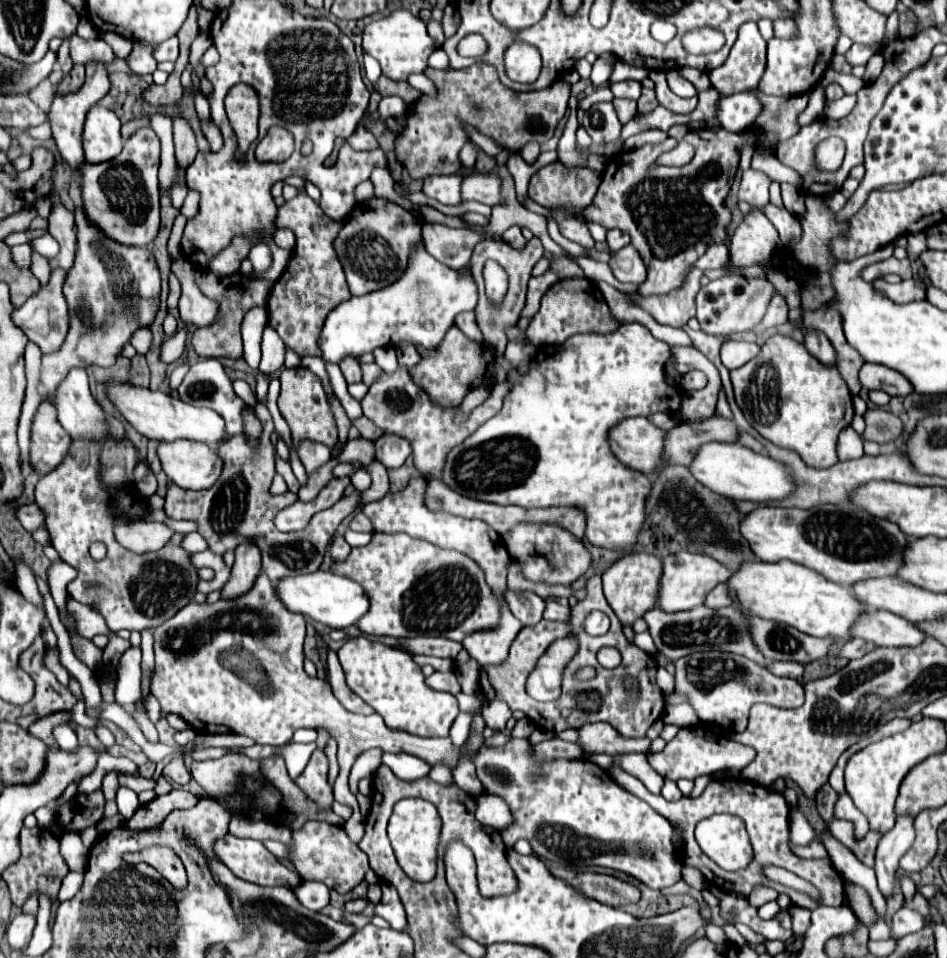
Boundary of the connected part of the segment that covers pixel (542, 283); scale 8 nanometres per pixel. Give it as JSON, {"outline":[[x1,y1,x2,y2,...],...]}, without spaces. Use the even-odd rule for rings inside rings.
{"outline":[[548,269,544,275,540,277,532,277,528,283,525,307,522,312,535,312,536,305,540,305,542,295,558,281,558,277,552,273,552,269]]}

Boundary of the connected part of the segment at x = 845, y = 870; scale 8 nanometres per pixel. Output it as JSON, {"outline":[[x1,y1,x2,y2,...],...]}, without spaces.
{"outline":[[826,835,826,841,824,841,830,857,832,857,832,865,834,869,848,881,860,885,872,899,872,905,876,907,876,911,884,917,886,913,886,901,884,901,884,895,880,893,878,885,876,885,876,875,874,875,874,869,862,865,856,855,844,847,838,839,834,839,832,835]]}

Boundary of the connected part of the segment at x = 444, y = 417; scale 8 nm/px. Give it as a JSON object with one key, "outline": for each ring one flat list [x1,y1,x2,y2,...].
{"outline":[[398,365,398,369,392,371,392,373,386,373,386,371,380,373,380,377,372,383,372,387,368,389,366,397,362,399,362,409,364,409,364,415,368,419,372,419,380,429,384,429,388,433,402,435,402,437,412,441,412,455,416,459,416,467,428,479,436,479,438,477,438,473,440,473,440,469,444,465,446,453,454,445,462,443,486,419,492,417,492,415,488,415,490,409,484,407,486,411,474,409,466,417,464,423,460,423,460,425,454,423,454,417,458,415,460,407,444,409,442,405,436,405,418,385,414,385,408,367,402,367,402,365]]}

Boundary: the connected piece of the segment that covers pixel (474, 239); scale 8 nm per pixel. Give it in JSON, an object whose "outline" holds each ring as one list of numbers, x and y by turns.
{"outline":[[424,223,422,239,426,249,444,265,452,269,462,269,468,265,474,247,480,241,492,239,492,233,478,233,474,229,454,229,440,223]]}

